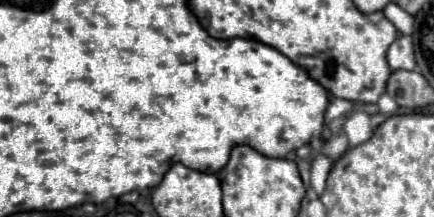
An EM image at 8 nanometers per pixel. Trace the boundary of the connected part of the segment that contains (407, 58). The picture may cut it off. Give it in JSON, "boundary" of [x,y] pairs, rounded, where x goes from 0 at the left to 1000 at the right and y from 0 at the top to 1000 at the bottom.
{"boundary":[[[924,161],[906,189],[906,207],[892,235],[892,281],[901,327],[915,318],[956,318],[956,263],[952,263],[952,198],[947,171]]]}

